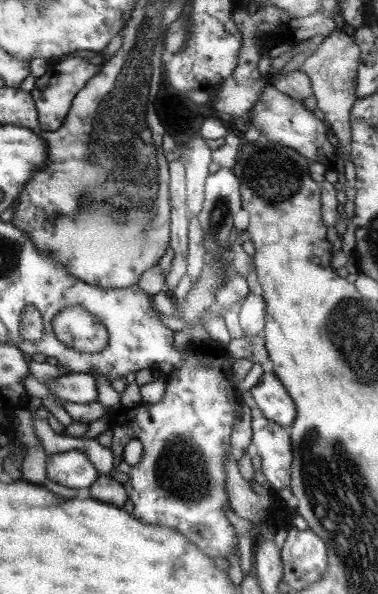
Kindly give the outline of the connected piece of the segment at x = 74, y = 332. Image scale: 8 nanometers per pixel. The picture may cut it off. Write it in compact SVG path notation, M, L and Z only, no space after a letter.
M81 305L63 309L53 317L51 324L62 344L81 353L101 352L109 342L105 325Z

